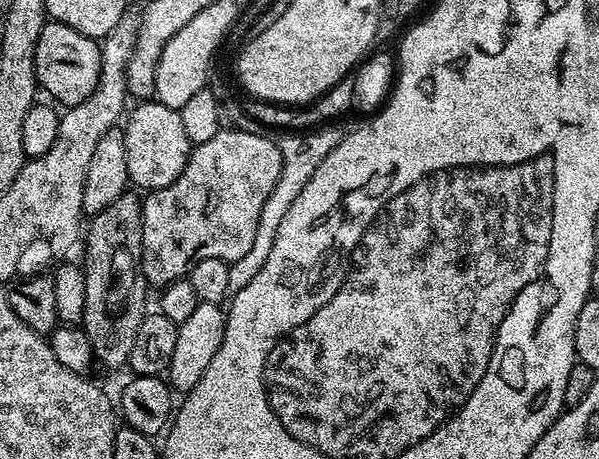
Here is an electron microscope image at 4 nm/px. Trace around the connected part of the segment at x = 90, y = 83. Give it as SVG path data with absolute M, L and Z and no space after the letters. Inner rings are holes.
M51 20L43 27L40 39L36 43L34 70L43 94L55 97L50 99L62 107L79 105L90 98L100 79L102 50L95 38L86 37L72 27Z

